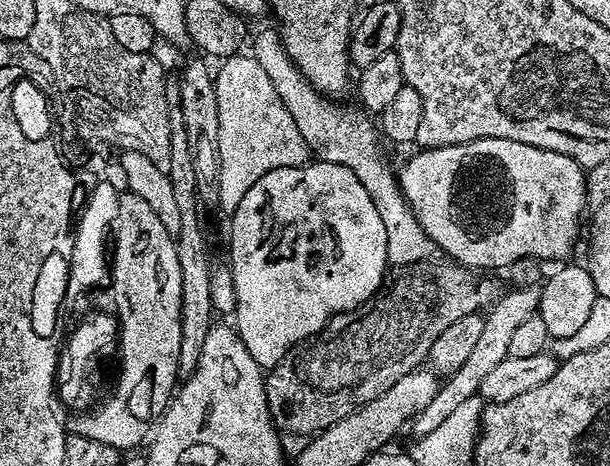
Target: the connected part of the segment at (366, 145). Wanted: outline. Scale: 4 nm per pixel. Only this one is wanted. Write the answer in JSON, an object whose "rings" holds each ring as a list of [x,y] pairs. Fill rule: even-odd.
{"rings":[[[275,30],[257,33],[254,57],[258,65],[266,69],[266,77],[270,77],[270,85],[274,85],[278,97],[282,97],[282,105],[286,105],[290,117],[294,117],[294,125],[298,125],[298,133],[302,133],[309,152],[319,162],[346,165],[346,169],[366,185],[366,193],[370,193],[370,201],[374,201],[374,209],[378,209],[378,217],[382,217],[382,225],[386,225],[389,264],[405,267],[407,263],[421,262],[427,256],[424,254],[433,250],[434,244],[424,234],[411,206],[405,203],[397,176],[393,172],[391,175],[387,165],[380,160],[380,147],[376,144],[378,131],[373,120],[371,123],[368,120],[371,118],[359,110],[339,107],[336,101],[317,91],[289,59]]]}

